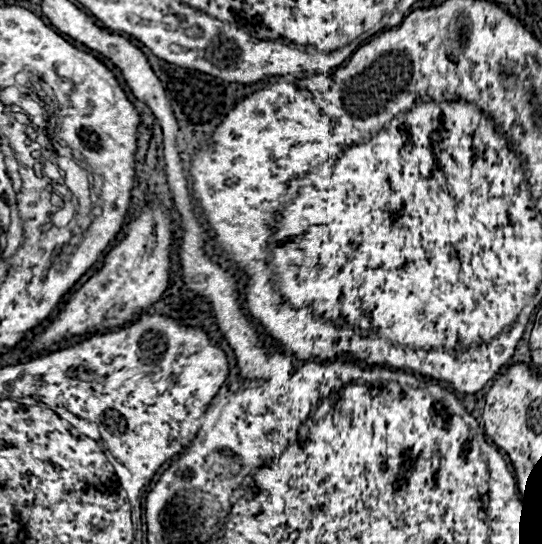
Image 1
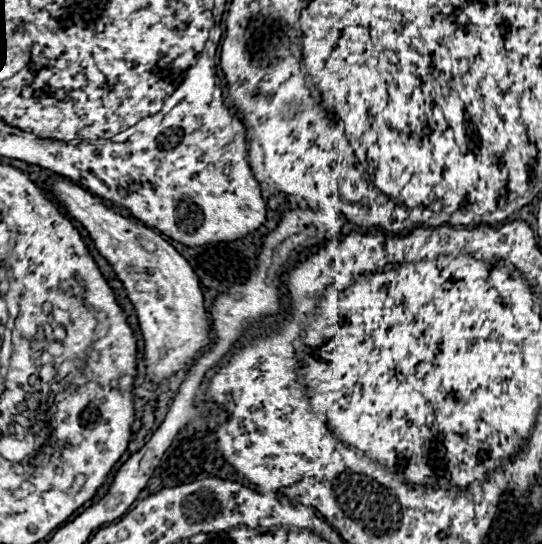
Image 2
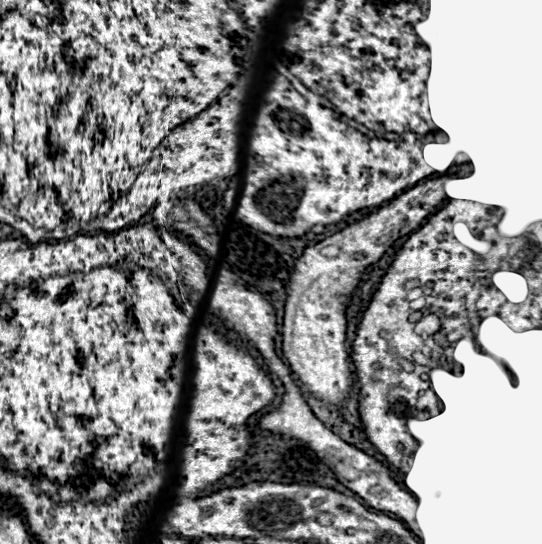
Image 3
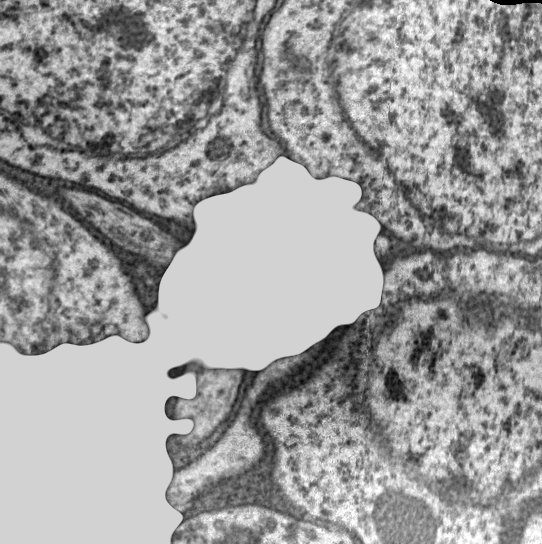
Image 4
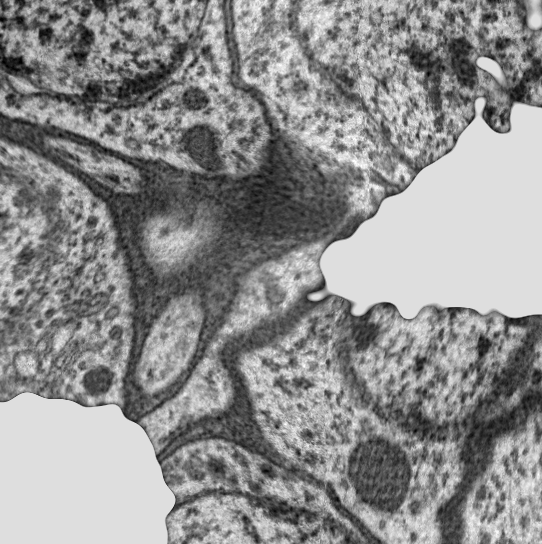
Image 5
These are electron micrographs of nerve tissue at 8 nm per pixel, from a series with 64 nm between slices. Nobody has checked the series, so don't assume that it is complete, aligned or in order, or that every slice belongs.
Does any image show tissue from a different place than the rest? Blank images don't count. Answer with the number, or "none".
none

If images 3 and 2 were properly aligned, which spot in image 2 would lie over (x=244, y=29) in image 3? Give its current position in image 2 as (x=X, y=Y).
(x=297, y=5)

